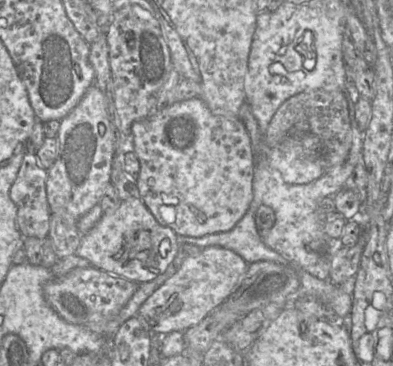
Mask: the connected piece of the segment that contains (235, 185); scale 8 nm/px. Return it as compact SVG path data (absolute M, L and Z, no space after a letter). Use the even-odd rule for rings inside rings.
M195 97L134 122L131 142L140 163L138 196L155 220L178 236L203 237L230 231L249 209L255 155L240 118L216 115L202 98ZM161 205L175 208L173 223L166 224L160 216Z

